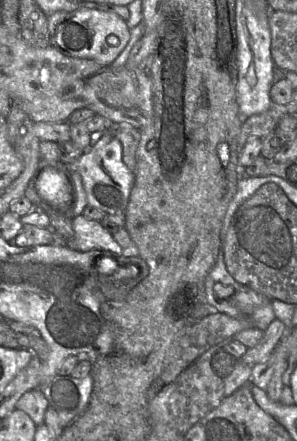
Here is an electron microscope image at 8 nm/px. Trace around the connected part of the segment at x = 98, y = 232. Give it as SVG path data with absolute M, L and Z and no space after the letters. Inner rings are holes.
M83 215L73 218L74 238L68 247L80 252L103 250L122 256L123 248L100 221L88 219Z

